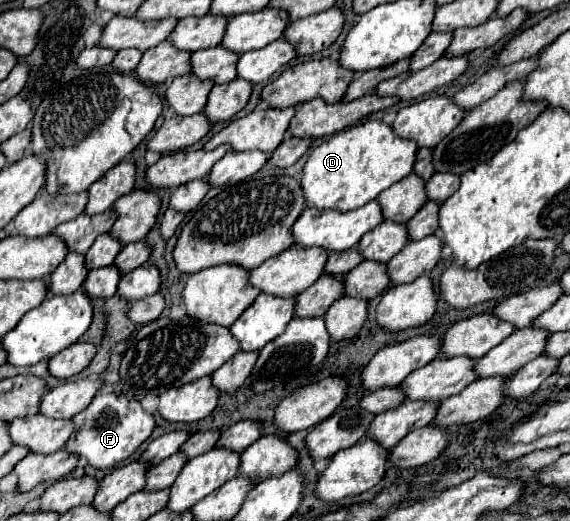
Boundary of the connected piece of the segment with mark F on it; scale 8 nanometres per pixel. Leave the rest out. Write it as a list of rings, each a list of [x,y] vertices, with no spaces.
[[[99,392],[85,412],[73,416],[73,422],[77,424],[77,430],[65,444],[65,450],[73,450],[81,458],[87,458],[93,468],[111,468],[117,462],[129,458],[155,428],[153,414],[145,412],[139,400],[127,398],[125,394],[107,392]]]

